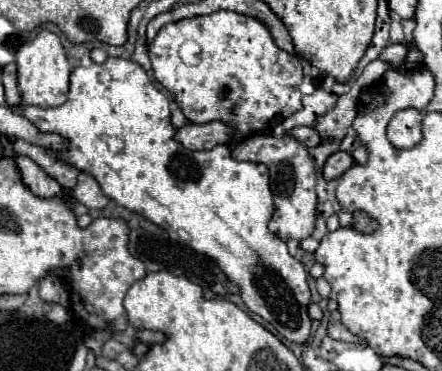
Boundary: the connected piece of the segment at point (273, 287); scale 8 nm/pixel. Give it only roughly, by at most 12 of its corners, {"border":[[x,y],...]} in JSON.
{"border":[[138,63],[20,107],[56,157],[214,259],[306,343],[306,269],[268,231],[266,165],[174,139]]}

